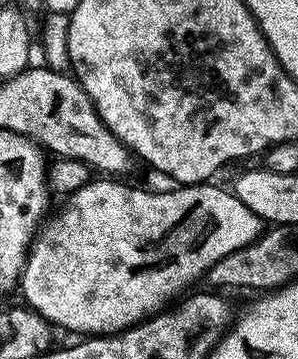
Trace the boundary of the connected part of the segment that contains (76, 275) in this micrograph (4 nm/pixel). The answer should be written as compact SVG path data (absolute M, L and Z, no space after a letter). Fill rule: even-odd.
M92 179L78 191L67 194L65 201L68 202L57 213L55 210L50 219L45 220L39 233L36 234L36 240L33 241L31 249L28 250L28 258L20 276L18 293L24 296L23 304L27 308L33 309L39 317L44 318L57 330L69 329L72 333L80 333L76 335L111 335L120 333L123 329L130 329L161 312L173 299L179 298L185 292L184 285L190 284L195 277L203 278L208 269L214 267L214 263L218 263L218 259L226 259L226 255L254 243L260 238L261 233L265 232L265 222L261 221L258 215L254 215L254 211L250 211L250 207L246 207L246 203L242 203L242 199L238 199L231 188L219 189L216 183L201 183L171 187L172 189L166 190L165 193L147 193L144 189L123 185L120 181L123 180Z

